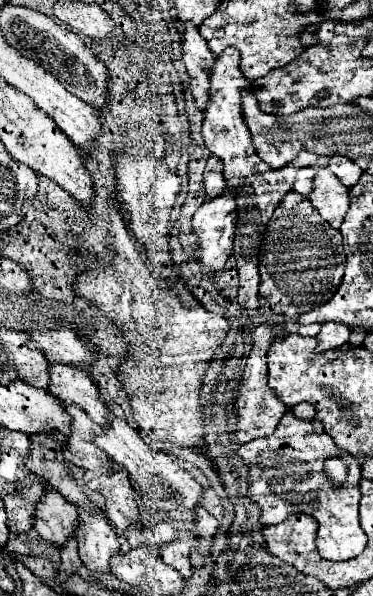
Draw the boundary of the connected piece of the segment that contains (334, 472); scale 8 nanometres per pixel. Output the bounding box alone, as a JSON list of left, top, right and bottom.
[326,457,348,483]

